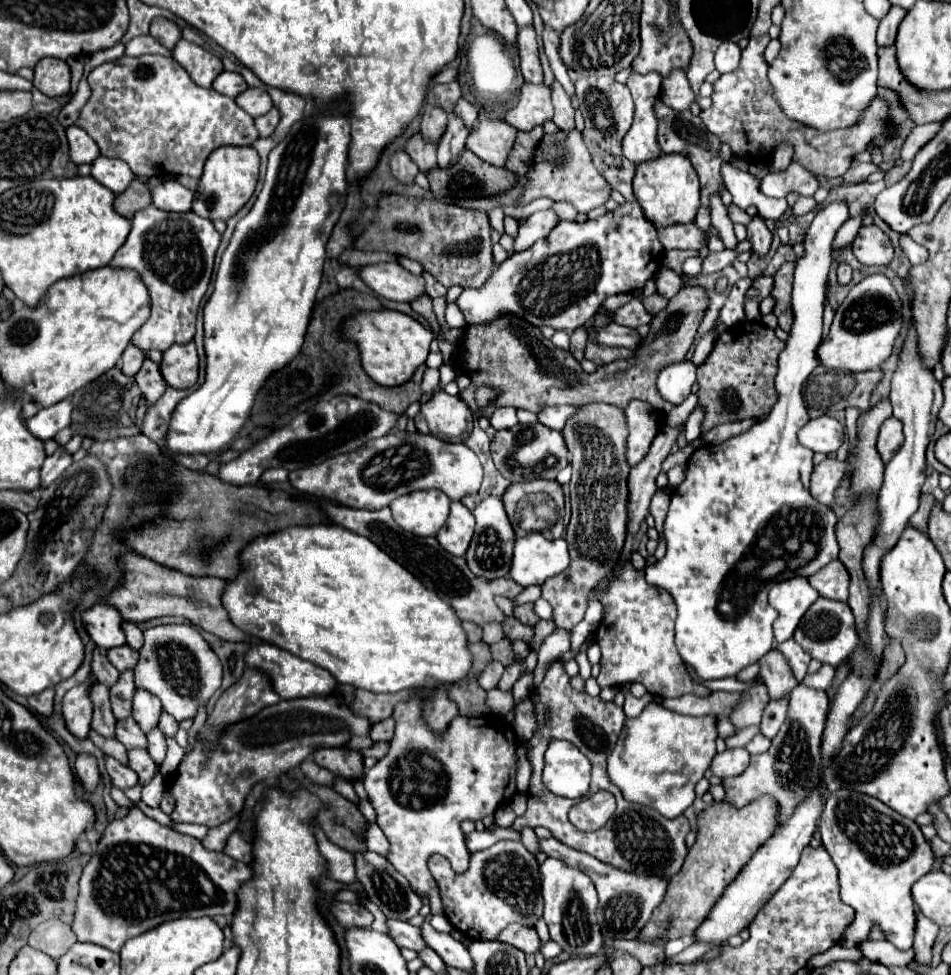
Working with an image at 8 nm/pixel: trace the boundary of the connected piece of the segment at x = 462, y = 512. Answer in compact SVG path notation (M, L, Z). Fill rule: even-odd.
M452 502L450 508L450 518L444 524L444 528L438 532L438 542L442 544L442 548L454 556L464 556L470 544L474 532L474 516L472 512L460 504L460 502Z

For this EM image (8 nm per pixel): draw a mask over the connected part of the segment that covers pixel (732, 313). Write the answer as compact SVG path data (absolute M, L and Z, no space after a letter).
M744 278L744 280L738 280L734 286L732 286L732 292L724 304L724 308L720 310L720 316L716 320L716 324L722 324L726 328L732 328L734 324L742 322L746 316L744 316L744 294L746 290L750 288L752 280L750 278Z

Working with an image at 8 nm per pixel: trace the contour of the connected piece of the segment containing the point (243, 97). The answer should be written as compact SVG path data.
M246 88L246 92L236 96L236 102L240 108L250 112L250 116L254 116L254 118L262 116L264 112L268 112L272 108L270 94L264 88Z

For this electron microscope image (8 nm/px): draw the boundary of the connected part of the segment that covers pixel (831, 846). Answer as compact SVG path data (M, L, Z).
M834 792L826 798L818 830L822 834L822 844L838 868L840 898L856 910L856 920L846 928L840 944L852 948L868 940L870 928L876 922L896 948L912 948L916 906L910 888L934 862L934 852L926 844L918 824L872 796L860 792Z

